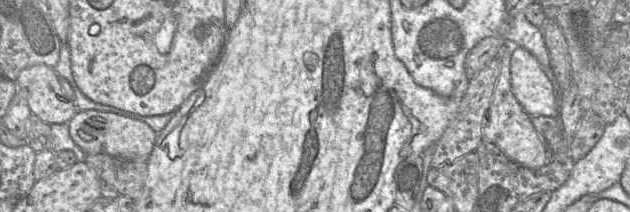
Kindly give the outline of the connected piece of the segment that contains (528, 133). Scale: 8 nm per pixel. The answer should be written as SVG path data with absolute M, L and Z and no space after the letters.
M504 44L499 50L500 73L483 121L483 140L495 144L509 159L529 168L539 169L548 163L547 152L540 140L540 135L531 122L531 116L526 113L516 99L511 87L510 61L511 44Z

